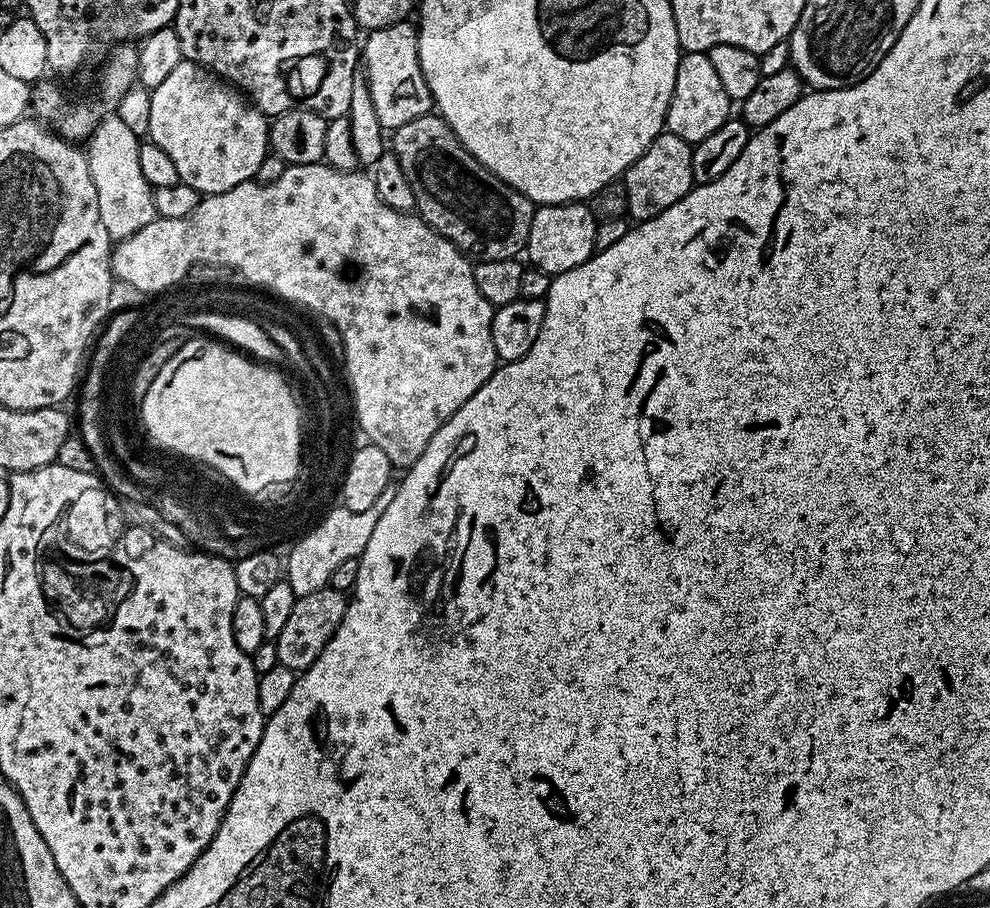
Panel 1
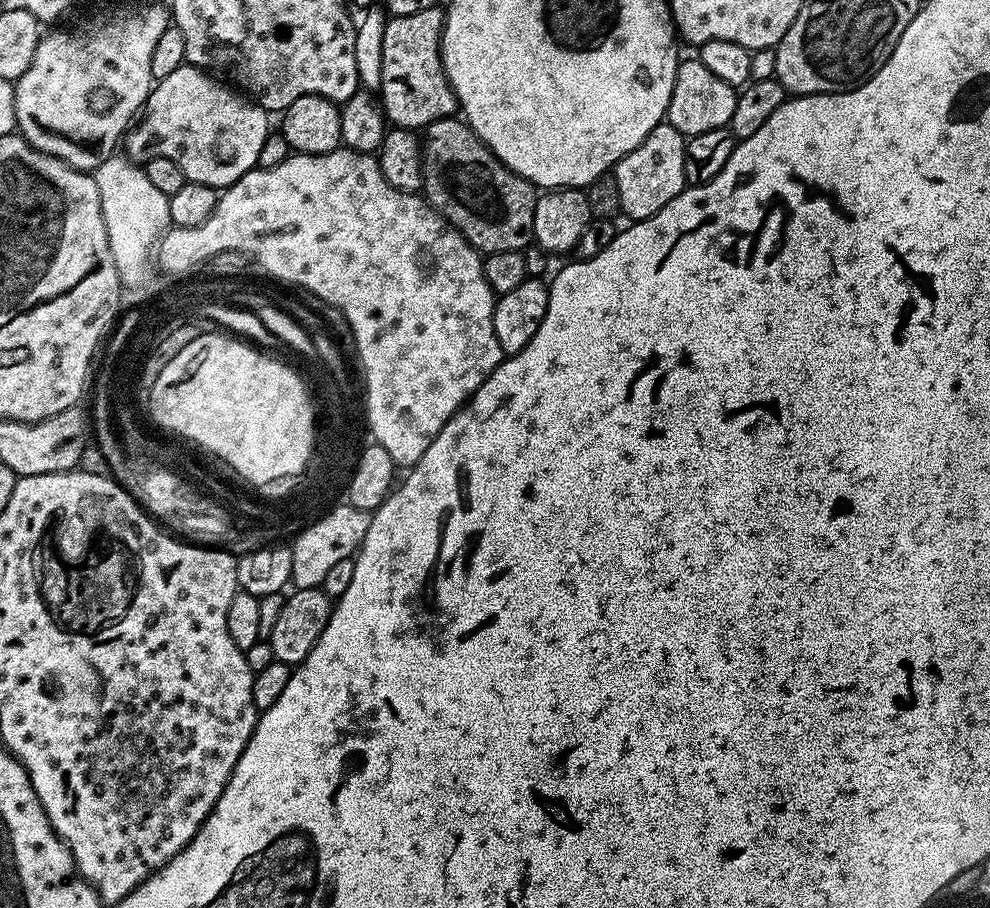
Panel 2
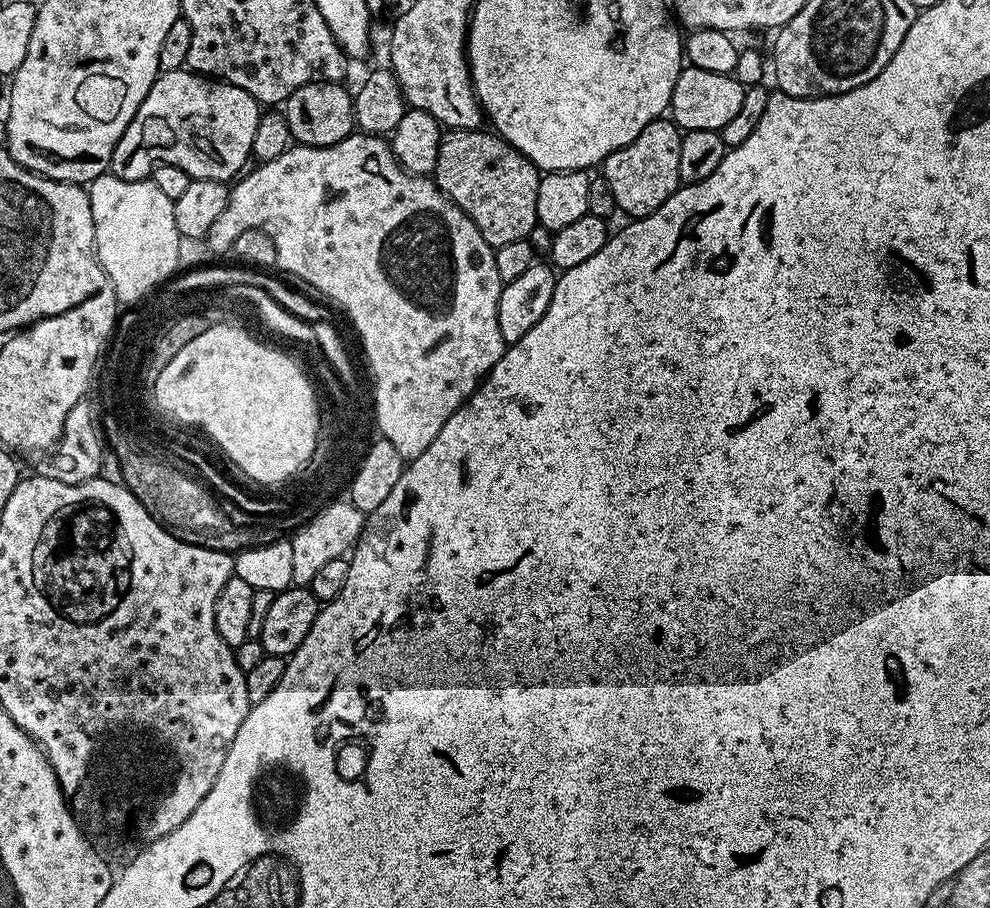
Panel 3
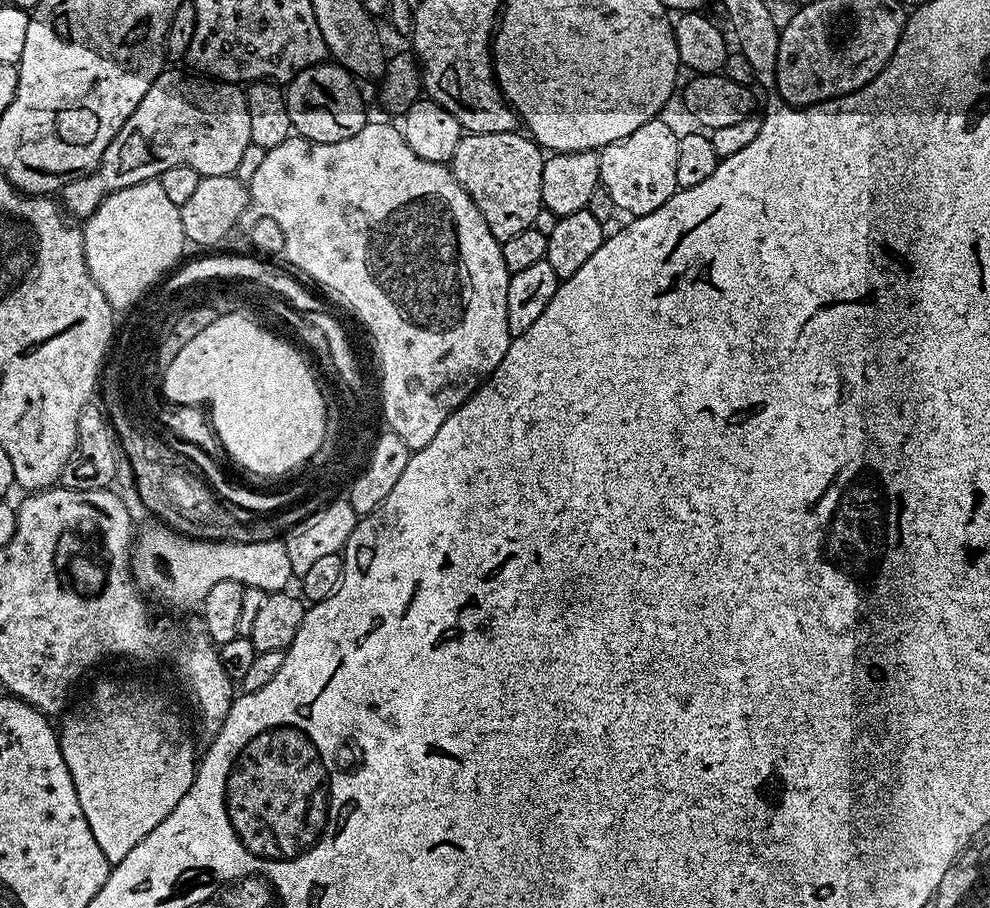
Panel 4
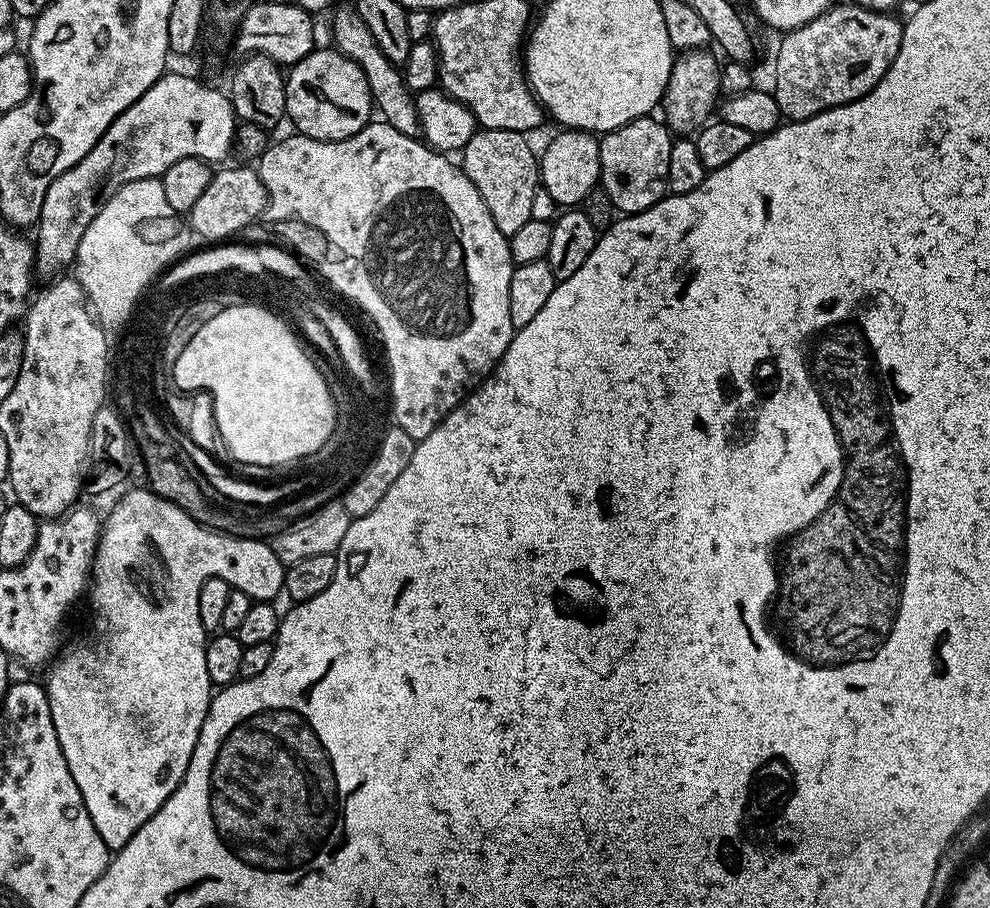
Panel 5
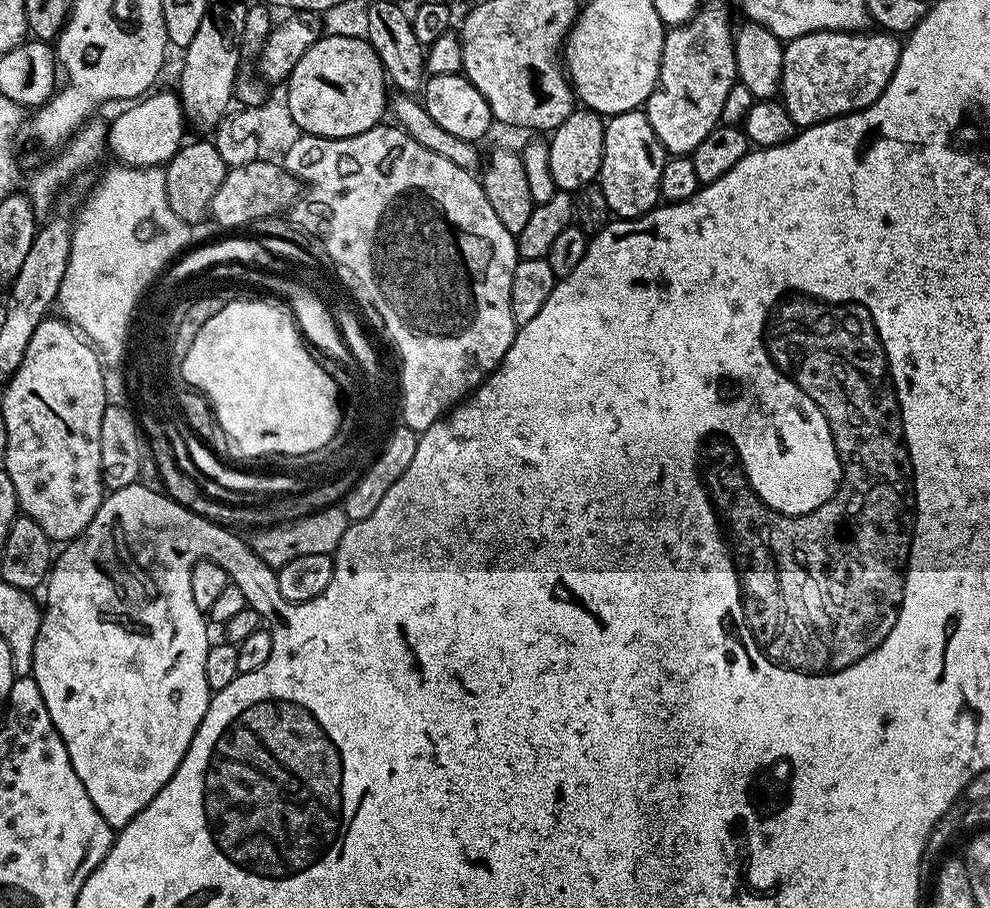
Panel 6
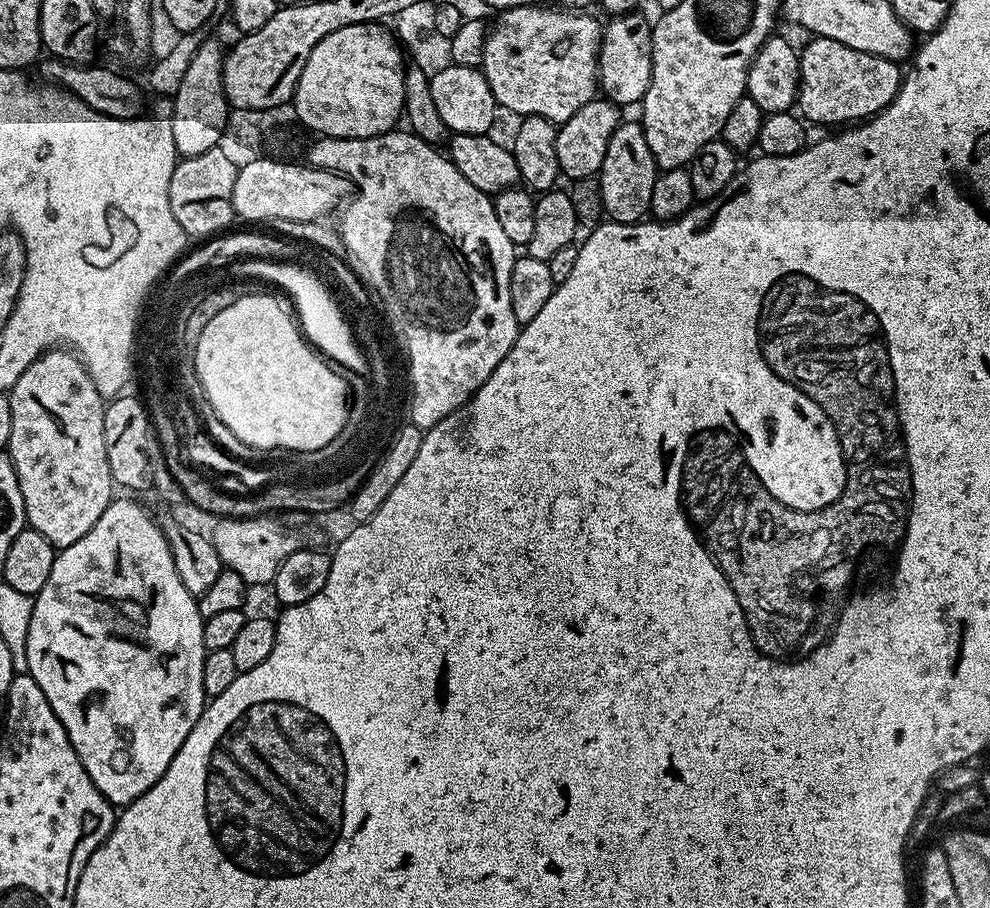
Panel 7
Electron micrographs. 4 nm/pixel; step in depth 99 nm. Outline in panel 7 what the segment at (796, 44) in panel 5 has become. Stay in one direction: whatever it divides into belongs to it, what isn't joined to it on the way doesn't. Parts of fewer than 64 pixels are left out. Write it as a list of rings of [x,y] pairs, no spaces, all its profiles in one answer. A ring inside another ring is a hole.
[[[812,36],[809,41],[805,48],[799,49],[798,95],[799,115],[809,125],[863,122],[882,111],[898,94],[902,68],[897,61],[854,50],[842,42],[834,42],[834,38]]]

